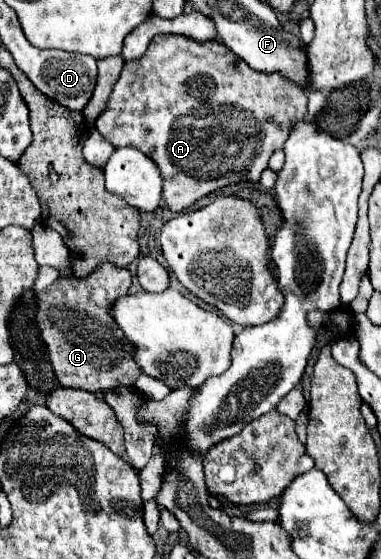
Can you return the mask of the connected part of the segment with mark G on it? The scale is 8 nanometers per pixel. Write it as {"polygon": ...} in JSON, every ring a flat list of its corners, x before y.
{"polygon":[[106,262,86,278,76,278,72,274,68,278,58,278,50,288,36,292,36,322,60,386,82,388,88,392,112,390,118,384,134,386,142,372,132,360,134,346,124,338,110,316,112,302,124,296,130,284,132,276,126,268]]}

